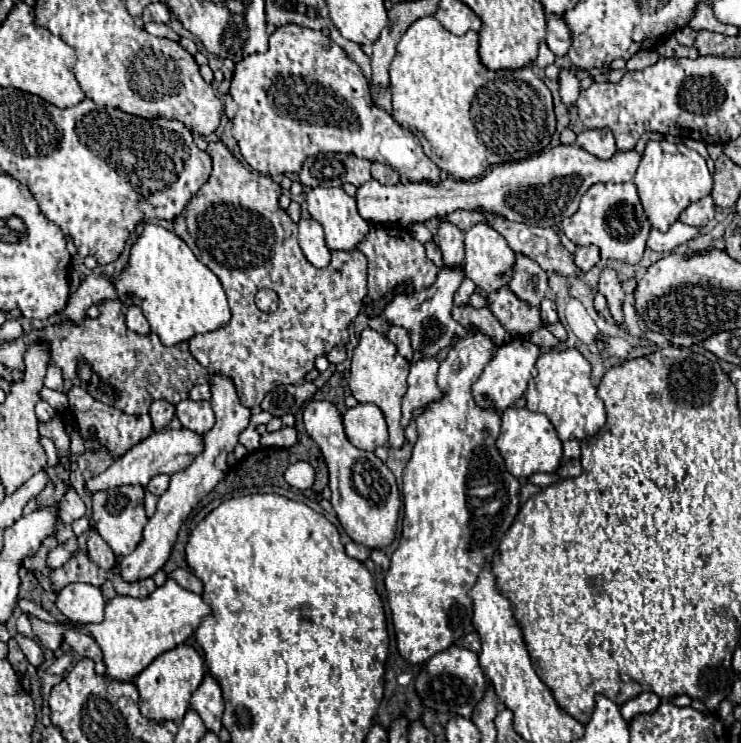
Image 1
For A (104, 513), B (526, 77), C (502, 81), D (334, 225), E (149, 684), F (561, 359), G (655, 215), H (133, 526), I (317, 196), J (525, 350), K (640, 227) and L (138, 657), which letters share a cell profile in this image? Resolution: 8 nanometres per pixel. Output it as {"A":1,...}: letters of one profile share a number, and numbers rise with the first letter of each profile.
{"A":1,"B":2,"C":2,"D":3,"E":4,"F":5,"G":6,"H":1,"I":3,"J":7,"K":8,"L":9}

